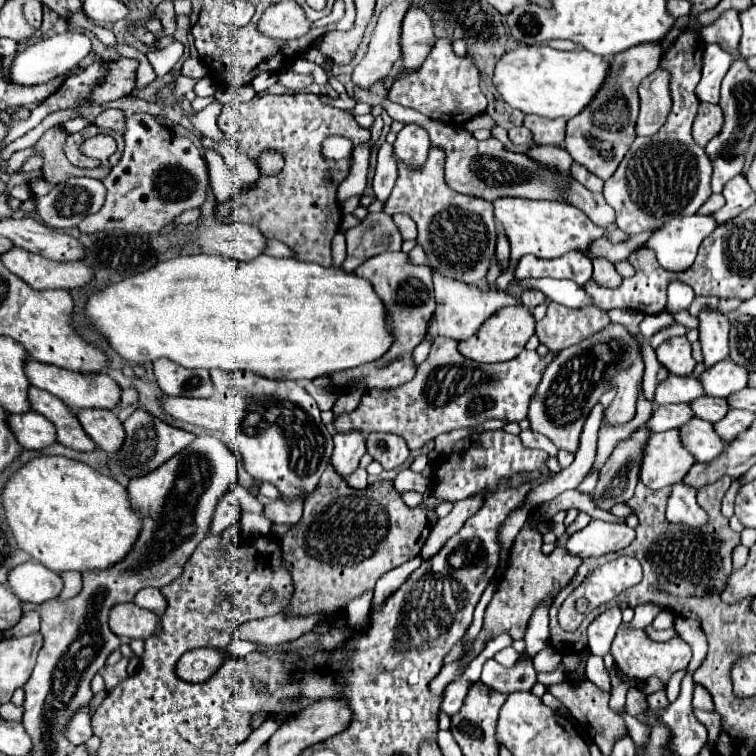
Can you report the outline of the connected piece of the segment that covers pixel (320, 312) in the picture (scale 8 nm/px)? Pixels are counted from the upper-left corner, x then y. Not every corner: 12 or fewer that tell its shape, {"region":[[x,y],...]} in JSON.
{"region":[[177,256],[85,312],[129,364],[315,380],[395,340],[371,282]]}

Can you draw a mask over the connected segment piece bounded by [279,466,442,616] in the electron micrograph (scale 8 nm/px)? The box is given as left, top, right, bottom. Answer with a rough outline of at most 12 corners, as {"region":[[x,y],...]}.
{"region":[[329,466],[279,540],[289,616],[343,612],[431,534],[427,492]]}

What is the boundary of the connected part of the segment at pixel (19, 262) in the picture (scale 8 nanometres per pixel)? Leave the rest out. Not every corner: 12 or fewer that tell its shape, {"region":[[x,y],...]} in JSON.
{"region":[[23,248],[1,256],[33,290],[73,290],[93,278],[83,262],[51,262]]}

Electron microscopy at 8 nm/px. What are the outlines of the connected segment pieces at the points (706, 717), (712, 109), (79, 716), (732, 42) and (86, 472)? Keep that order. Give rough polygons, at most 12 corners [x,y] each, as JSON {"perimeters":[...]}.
{"perimeters":[[[695,710],[695,718],[707,726],[709,734],[719,734],[721,718],[717,712]],[[699,104],[693,138],[699,146],[719,134],[723,114],[717,104]],[[91,708],[77,710],[67,724],[67,740],[73,746],[93,736]],[[725,10],[701,28],[709,44],[735,54],[741,38],[739,10]],[[39,456],[3,488],[19,548],[107,570],[141,512],[109,474]]]}

